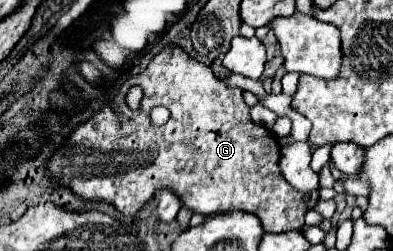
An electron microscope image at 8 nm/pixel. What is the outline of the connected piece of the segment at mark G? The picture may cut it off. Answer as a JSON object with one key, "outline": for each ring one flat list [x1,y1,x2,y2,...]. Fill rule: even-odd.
{"outline":[[163,48,159,56,155,56,145,72,131,76,123,82,119,96,113,106,105,106,99,110,89,122,81,124,67,144,59,148,49,160,51,176,63,184,69,184,77,194,89,200,107,200,121,214,133,216,137,214,147,200,159,188,171,188,193,212,211,216,229,210,253,212,259,216,265,232,289,232,301,230,305,224,305,212,309,210,303,202,303,194,289,186,279,168,281,150,277,146,275,136,255,124,249,116,249,108,243,102,243,90,227,86,219,78,213,76,211,68,189,58,181,48],[131,86,143,88,141,110,133,112,125,104,125,94],[153,106,165,106,171,112,171,118,163,126,155,126,149,120,149,110]]}

